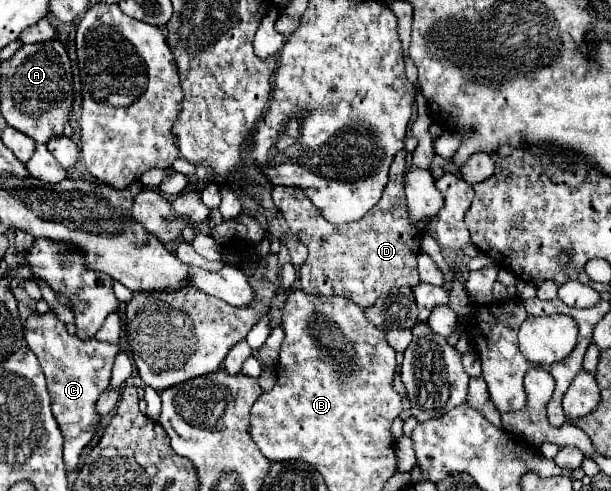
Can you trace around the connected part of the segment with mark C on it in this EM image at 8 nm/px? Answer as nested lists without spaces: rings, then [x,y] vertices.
[[[52,313],[44,315],[30,315],[26,319],[26,345],[38,357],[42,371],[46,375],[50,399],[52,399],[52,413],[64,437],[64,463],[68,471],[78,467],[78,459],[82,449],[94,439],[96,429],[100,425],[100,415],[96,413],[98,397],[108,389],[114,359],[120,353],[120,345],[116,343],[102,343],[96,339],[82,341],[76,335],[66,333],[66,325]]]

